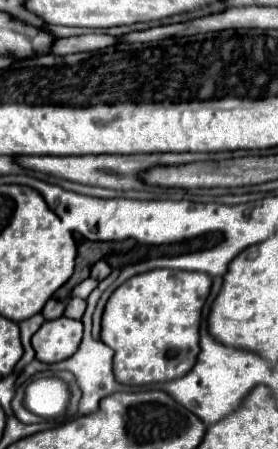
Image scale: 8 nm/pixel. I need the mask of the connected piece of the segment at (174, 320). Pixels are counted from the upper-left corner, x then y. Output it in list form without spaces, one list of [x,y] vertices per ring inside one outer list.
[[[151,270],[123,282],[109,298],[101,340],[115,350],[113,372],[117,382],[143,386],[181,378],[191,370],[199,354],[201,310],[211,292],[211,278],[203,272]]]

